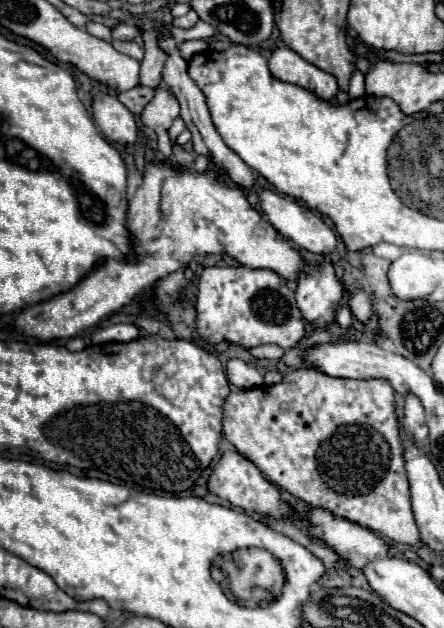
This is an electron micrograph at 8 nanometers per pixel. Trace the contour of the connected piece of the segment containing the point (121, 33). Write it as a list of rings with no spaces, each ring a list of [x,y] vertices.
[[[119,24],[119,28],[115,26],[113,30],[111,30],[111,38],[113,40],[135,40],[139,36],[139,30],[135,28],[135,26],[131,26],[131,24]]]

